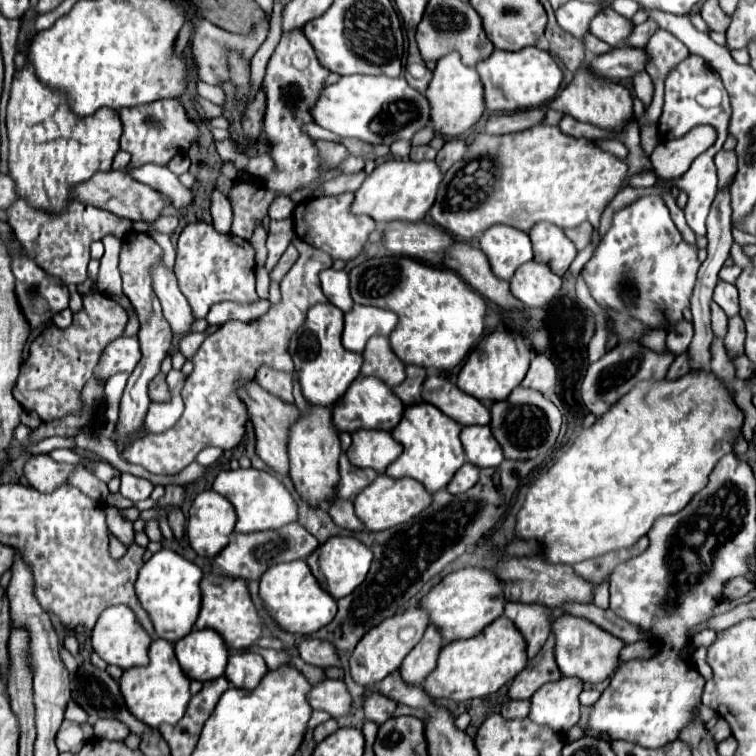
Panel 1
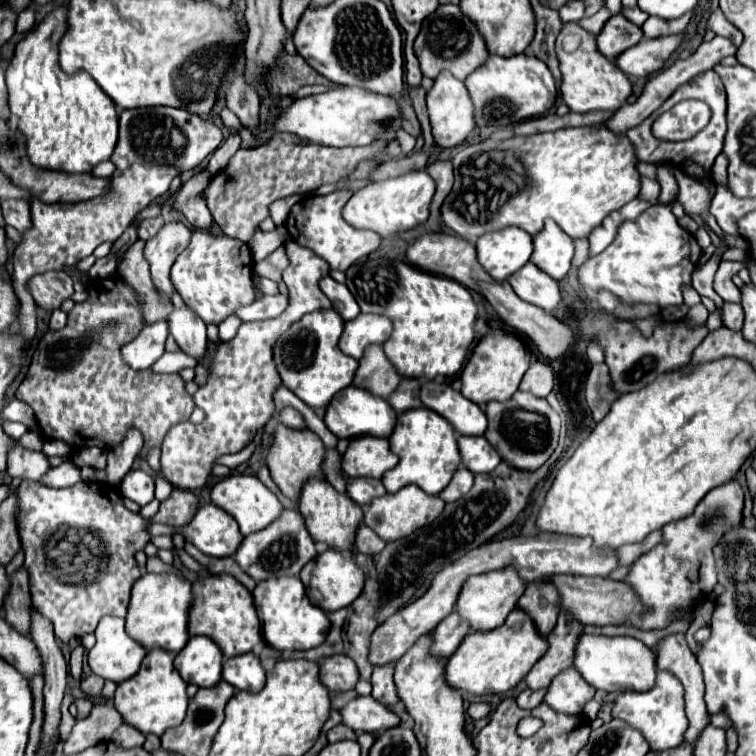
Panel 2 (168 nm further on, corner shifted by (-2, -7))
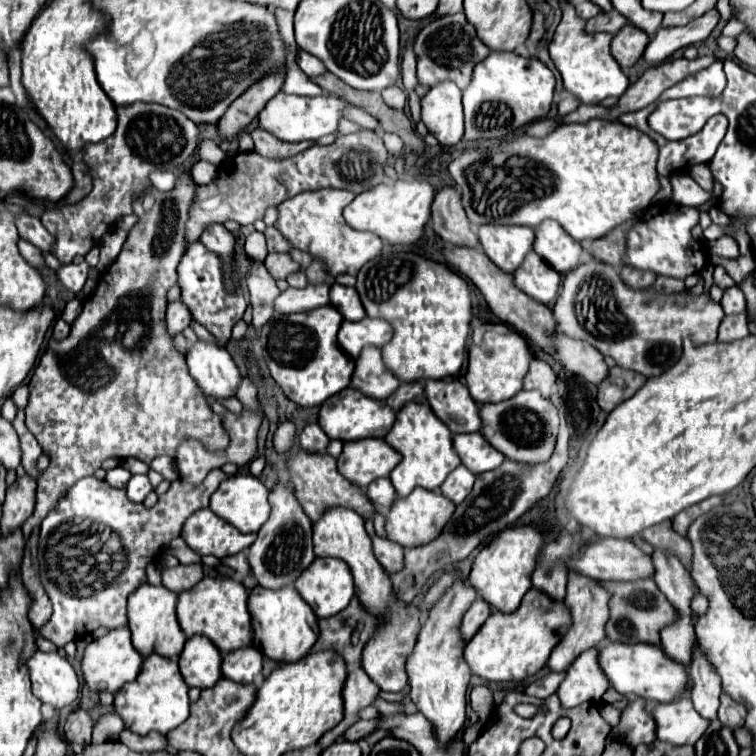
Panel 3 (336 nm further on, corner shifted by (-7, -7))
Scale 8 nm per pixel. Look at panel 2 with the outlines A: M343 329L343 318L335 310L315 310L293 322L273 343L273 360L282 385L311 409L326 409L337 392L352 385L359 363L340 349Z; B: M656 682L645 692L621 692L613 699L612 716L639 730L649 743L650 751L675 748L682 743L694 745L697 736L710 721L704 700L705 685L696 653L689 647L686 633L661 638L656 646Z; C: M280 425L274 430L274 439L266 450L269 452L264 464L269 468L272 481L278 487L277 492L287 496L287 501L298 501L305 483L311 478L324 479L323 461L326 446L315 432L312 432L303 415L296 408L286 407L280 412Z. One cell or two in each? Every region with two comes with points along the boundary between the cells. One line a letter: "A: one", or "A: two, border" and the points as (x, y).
A: one
B: two, border (657, 669), (672, 673), (683, 687), (685, 715), (688, 720), (683, 735), (684, 742)
C: two, border (280, 423), (282, 422), (293, 429), (308, 428)

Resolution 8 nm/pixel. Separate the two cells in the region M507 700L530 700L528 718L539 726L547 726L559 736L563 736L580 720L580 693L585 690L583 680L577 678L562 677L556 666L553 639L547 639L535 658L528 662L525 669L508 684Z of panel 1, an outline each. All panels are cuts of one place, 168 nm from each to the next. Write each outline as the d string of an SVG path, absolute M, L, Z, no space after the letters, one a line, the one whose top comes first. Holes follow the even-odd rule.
M550 637L535 658L510 681L507 700L530 700L533 692L542 685L558 681L561 676L556 666L553 639Z
M562 677L553 683L545 683L530 697L528 718L539 726L547 726L559 736L563 736L580 720L580 693L585 690L583 680Z

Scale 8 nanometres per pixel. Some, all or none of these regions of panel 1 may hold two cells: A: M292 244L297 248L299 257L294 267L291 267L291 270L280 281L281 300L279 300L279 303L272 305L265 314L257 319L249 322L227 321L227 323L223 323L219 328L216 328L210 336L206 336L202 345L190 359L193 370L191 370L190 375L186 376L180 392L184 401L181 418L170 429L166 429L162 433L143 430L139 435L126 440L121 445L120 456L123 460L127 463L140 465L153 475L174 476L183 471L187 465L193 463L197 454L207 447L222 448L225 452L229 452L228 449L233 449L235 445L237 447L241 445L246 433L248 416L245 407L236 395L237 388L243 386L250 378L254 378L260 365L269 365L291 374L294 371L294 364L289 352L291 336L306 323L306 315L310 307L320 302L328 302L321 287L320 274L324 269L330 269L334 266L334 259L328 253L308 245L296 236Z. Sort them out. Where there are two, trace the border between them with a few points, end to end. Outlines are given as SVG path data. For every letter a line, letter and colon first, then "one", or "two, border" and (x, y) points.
A: one

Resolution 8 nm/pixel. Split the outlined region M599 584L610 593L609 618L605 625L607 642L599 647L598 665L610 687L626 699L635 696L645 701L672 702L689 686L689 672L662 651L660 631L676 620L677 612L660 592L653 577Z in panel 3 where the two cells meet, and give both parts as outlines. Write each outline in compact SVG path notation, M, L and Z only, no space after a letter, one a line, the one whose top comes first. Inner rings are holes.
M652 576L633 581L605 581L599 584L610 593L609 618L605 625L607 642L645 642L655 645L661 643L660 631L676 620L677 612L660 592Z
M609 641L599 647L598 665L610 687L626 699L635 696L645 701L672 702L689 686L687 669L667 658L660 645Z

